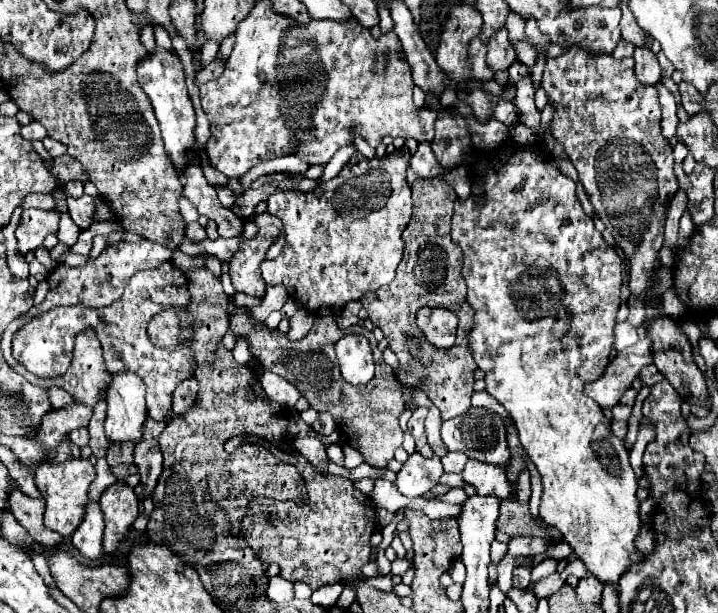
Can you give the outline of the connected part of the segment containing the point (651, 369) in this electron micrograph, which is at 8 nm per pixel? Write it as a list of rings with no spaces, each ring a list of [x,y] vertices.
[[[649,364],[647,368],[643,368],[643,372],[639,376],[641,376],[643,384],[647,384],[647,386],[653,386],[653,384],[657,384],[657,382],[663,380],[663,374],[655,368],[655,364]]]

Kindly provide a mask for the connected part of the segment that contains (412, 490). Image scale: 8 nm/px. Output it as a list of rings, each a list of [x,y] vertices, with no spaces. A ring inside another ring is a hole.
[[[411,454],[407,462],[403,462],[401,470],[397,472],[395,486],[403,496],[417,498],[421,494],[427,494],[443,476],[443,468],[437,456],[425,458],[421,454]]]

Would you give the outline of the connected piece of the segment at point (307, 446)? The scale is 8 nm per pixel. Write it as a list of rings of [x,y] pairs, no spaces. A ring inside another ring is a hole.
[[[318,437],[295,438],[294,448],[320,472],[327,473],[326,462],[329,459],[326,448]]]

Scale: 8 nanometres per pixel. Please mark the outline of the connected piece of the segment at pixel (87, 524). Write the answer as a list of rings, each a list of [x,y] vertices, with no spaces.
[[[89,498],[85,506],[85,516],[79,528],[73,532],[71,542],[75,548],[87,558],[87,560],[97,560],[103,554],[103,512],[95,500]]]

